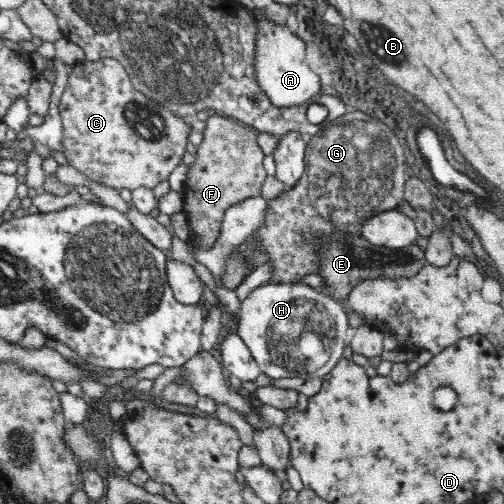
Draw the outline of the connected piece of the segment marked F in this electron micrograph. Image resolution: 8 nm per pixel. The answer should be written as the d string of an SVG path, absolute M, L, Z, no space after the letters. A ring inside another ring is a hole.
M211 113L205 122L203 140L195 146L195 162L188 166L187 179L182 190L183 211L192 226L192 238L200 238L202 249L210 250L220 236L224 213L234 203L261 194L261 186L267 177L262 165L265 154L256 142L256 131L246 128L228 114Z

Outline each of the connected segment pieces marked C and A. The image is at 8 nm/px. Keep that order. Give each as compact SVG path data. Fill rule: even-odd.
M112 57L100 60L82 60L70 66L68 80L57 106L62 119L64 156L67 164L85 174L90 180L115 189L134 190L146 187L153 189L156 184L168 181L168 176L186 154L190 124L164 104L152 99L132 85L132 79L124 65Z
M251 10L257 33L253 48L253 70L258 86L263 89L272 104L280 108L310 103L312 96L320 94L320 77L304 61L306 42L298 38L284 25L272 23L260 10Z

